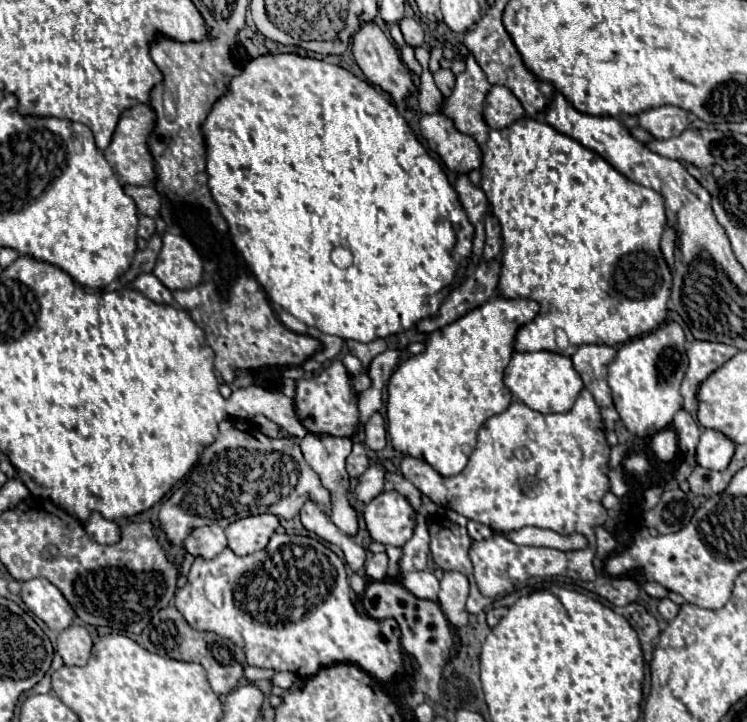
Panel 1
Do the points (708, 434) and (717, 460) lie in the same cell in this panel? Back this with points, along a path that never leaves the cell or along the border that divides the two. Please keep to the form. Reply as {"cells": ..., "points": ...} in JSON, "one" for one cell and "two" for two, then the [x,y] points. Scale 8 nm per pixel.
{"cells":"one","points":[[723,444]]}

